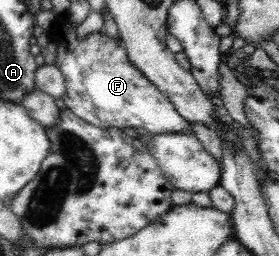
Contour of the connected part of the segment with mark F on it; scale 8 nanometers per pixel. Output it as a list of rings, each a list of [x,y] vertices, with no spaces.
[[[66,16],[59,20],[57,24],[60,27],[60,31],[57,32],[57,34],[61,34],[61,40],[65,40],[65,44],[63,44],[63,46],[65,46],[65,52],[63,52],[63,48],[59,48],[61,52],[59,52],[59,54],[55,54],[54,62],[54,65],[61,71],[63,80],[65,81],[65,92],[60,97],[63,99],[65,106],[71,109],[79,118],[86,120],[93,126],[99,126],[101,128],[134,128],[147,134],[161,134],[161,132],[189,132],[189,130],[191,130],[189,121],[185,120],[179,113],[177,113],[177,110],[175,110],[171,101],[165,95],[161,94],[161,91],[152,82],[149,82],[149,79],[145,78],[145,75],[136,66],[133,66],[133,63],[127,56],[124,43],[119,36],[117,36],[117,38],[113,38],[112,36],[108,36],[103,31],[99,30],[91,32],[91,34],[87,34],[87,36],[84,36],[83,38],[78,37],[77,27],[79,26],[79,22],[73,22]]]

